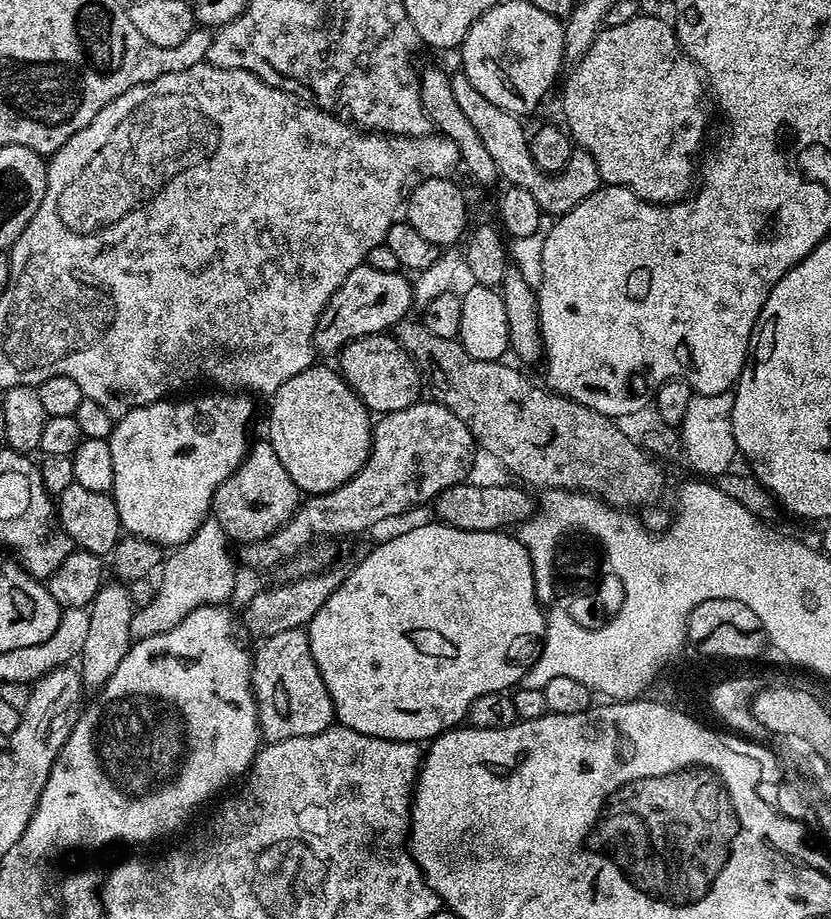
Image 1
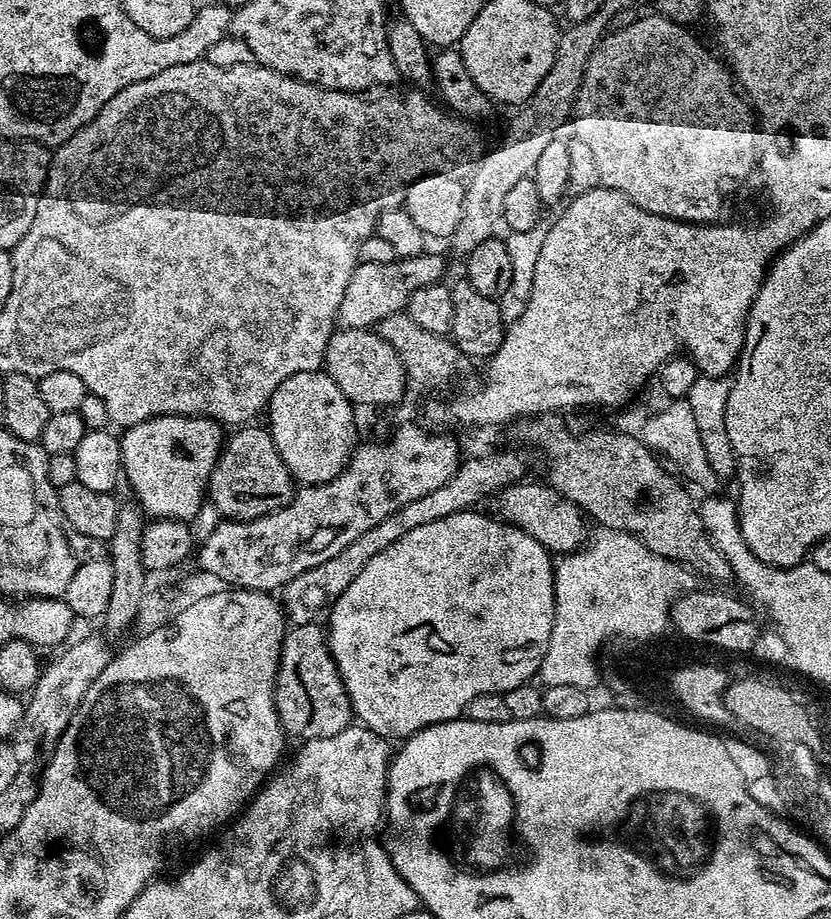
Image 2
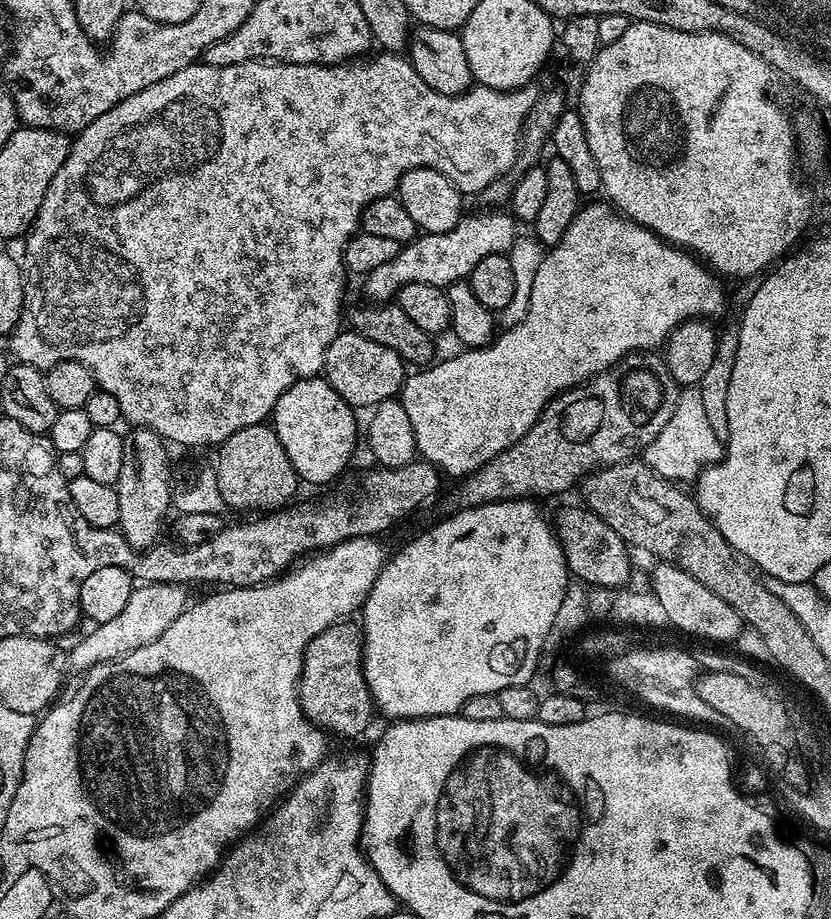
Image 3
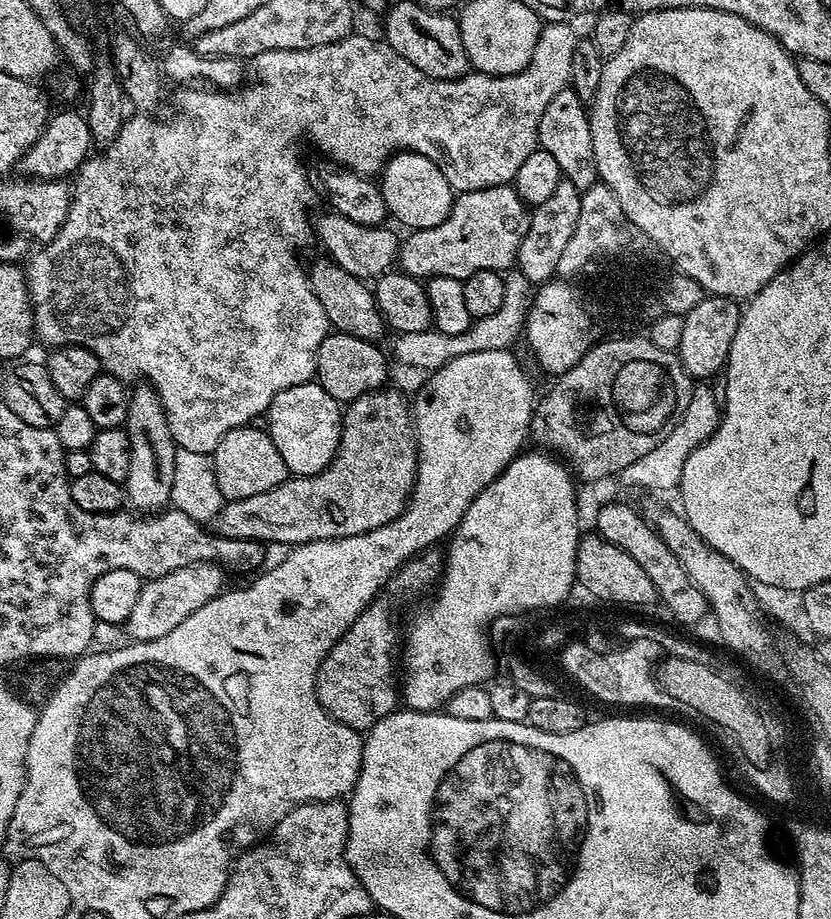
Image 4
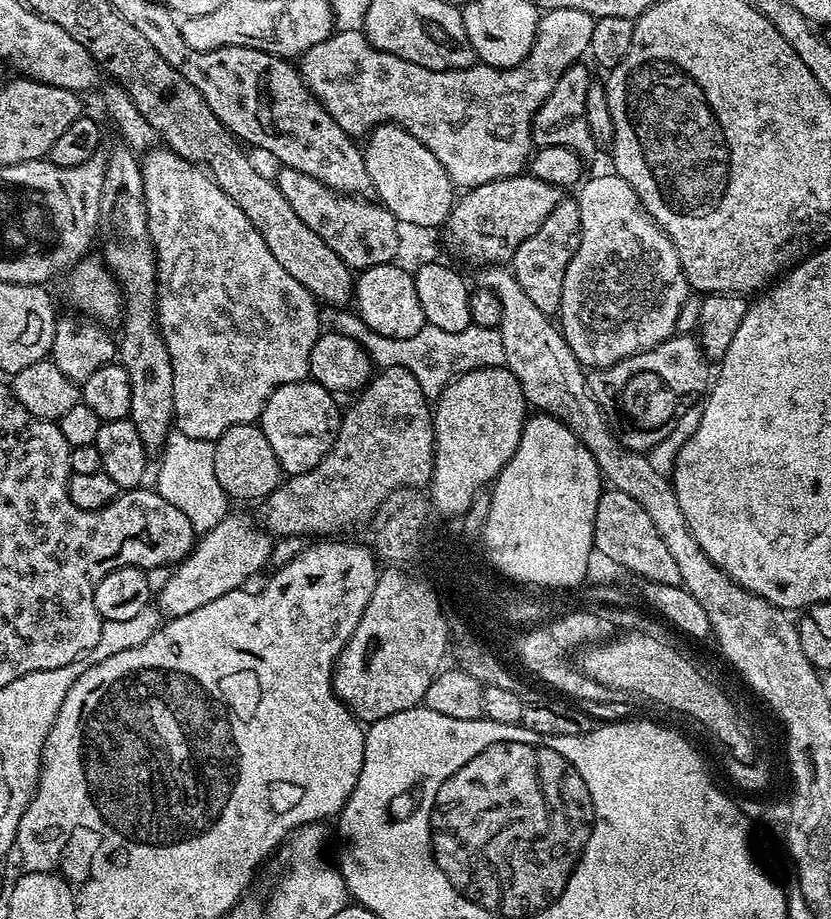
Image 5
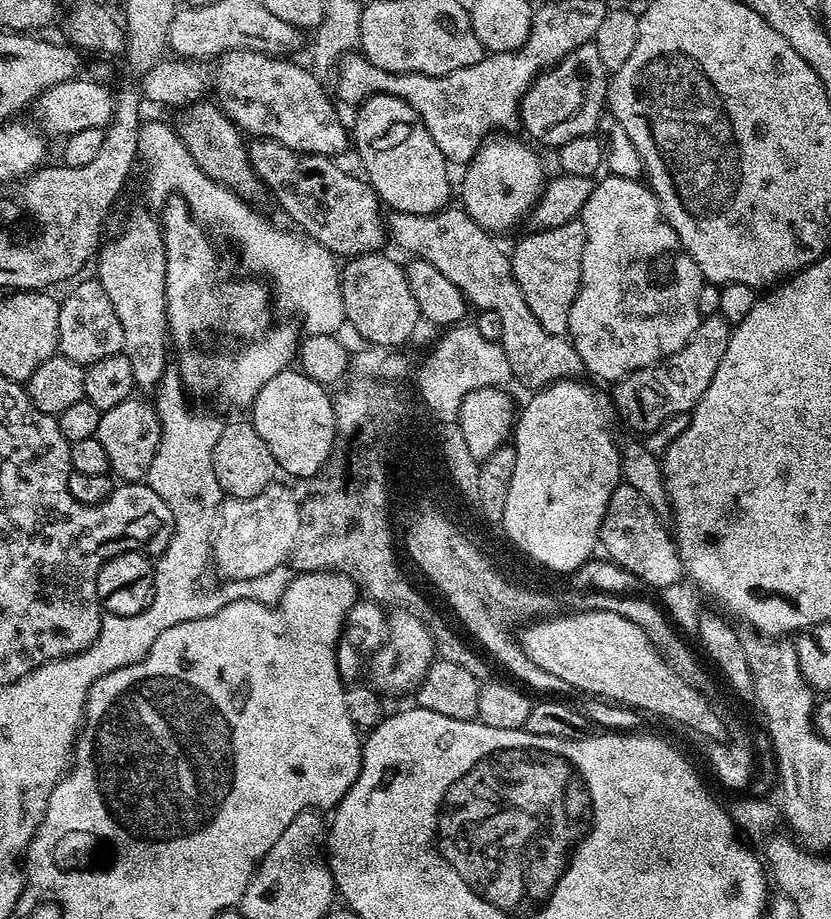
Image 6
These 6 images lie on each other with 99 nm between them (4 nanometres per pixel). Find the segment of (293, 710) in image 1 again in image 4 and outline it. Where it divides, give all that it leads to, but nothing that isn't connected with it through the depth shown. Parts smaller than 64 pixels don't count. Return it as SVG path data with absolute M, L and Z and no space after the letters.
M377 598L349 626L348 633L333 646L330 654L326 654L316 675L320 705L338 722L361 734L397 711L398 676L392 673L392 651L395 648L396 624L392 621L392 608L384 598Z

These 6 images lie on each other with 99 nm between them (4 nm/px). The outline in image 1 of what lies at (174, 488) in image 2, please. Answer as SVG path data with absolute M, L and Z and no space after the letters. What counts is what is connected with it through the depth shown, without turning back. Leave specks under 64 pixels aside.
M216 395L220 396L156 400L130 410L130 414L119 417L113 423L112 435L107 439L114 461L114 486L110 495L118 506L121 529L127 535L141 536L161 546L179 546L196 533L204 520L209 519L218 486L240 468L248 452L248 427L252 424L251 395Z

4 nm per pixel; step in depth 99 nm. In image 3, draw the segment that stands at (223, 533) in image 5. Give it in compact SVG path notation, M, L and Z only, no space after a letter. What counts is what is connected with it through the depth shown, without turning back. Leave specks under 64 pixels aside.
M141 583L133 587L130 602L118 613L118 618L110 618L110 622L102 622L94 634L79 637L77 644L67 653L69 665L77 668L80 674L88 671L95 664L105 664L111 660L121 660L127 652L138 650L142 646L150 646L154 638L174 622L189 607L189 589L182 584L149 584Z

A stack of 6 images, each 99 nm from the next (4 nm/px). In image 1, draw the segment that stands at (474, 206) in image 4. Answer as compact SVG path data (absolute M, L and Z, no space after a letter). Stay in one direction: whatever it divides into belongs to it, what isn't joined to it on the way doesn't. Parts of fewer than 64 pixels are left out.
M368 262L359 264L354 270L350 270L350 274L346 274L346 282L338 286L330 302L326 304L326 310L320 315L314 332L312 347L317 353L339 353L341 348L358 338L395 329L413 308L412 280L403 271L384 272Z

